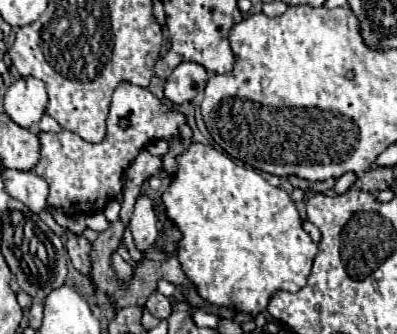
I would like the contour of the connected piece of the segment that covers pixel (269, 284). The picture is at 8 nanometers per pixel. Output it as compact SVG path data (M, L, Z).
M192 143L190 149L178 157L178 173L162 195L162 201L168 217L182 231L178 261L198 287L198 295L208 303L256 315L268 307L268 299L276 291L300 291L300 287L304 287L318 247L302 229L300 215L290 195L280 187L272 187L254 169L232 161L210 145Z

